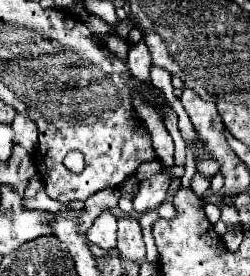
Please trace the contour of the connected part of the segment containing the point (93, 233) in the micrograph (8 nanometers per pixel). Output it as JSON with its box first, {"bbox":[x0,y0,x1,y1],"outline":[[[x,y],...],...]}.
{"bbox":[88,211,116,249],"outline":[[[102,211],[88,229],[88,239],[102,249],[116,247],[116,217],[110,211]]]}

